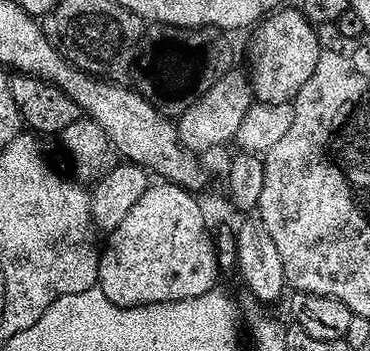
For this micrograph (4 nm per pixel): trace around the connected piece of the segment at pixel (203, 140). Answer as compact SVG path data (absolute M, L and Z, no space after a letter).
M230 70L220 76L210 88L204 89L200 93L201 97L182 114L181 124L179 120L175 129L178 141L186 152L209 152L228 139L231 140L241 128L243 118L254 103L254 98L250 77L237 71Z

